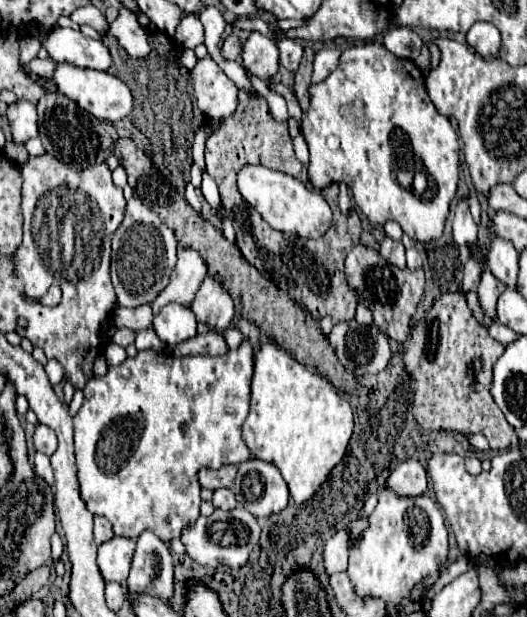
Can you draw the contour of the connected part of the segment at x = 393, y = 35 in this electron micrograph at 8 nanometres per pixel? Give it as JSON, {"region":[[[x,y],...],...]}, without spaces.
{"region":[[[391,27],[383,35],[383,45],[403,59],[415,59],[421,51],[421,37],[415,31],[409,31],[409,27]]]}

